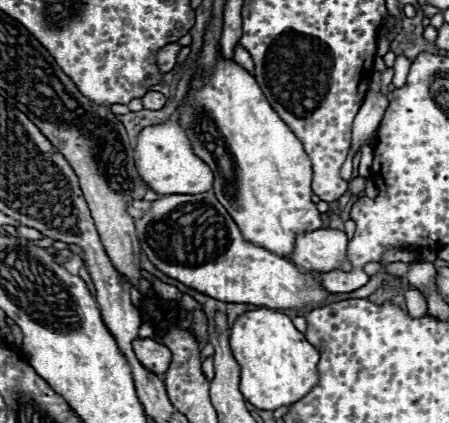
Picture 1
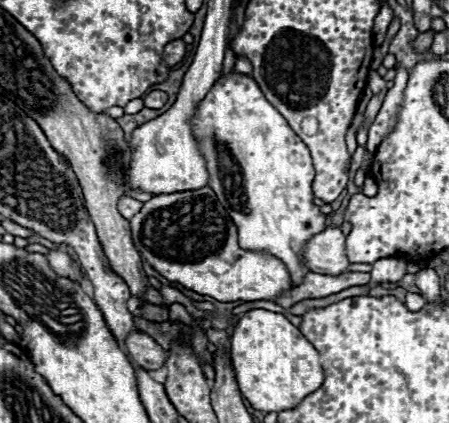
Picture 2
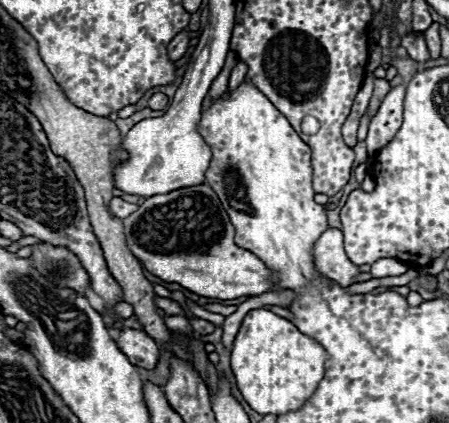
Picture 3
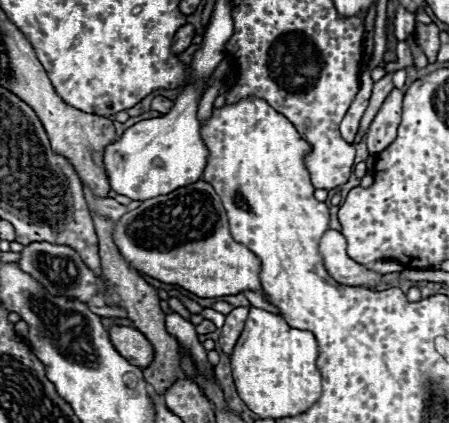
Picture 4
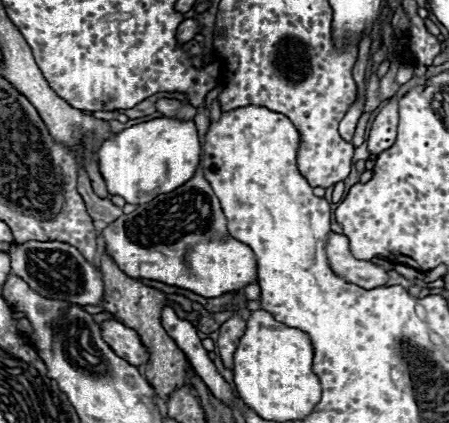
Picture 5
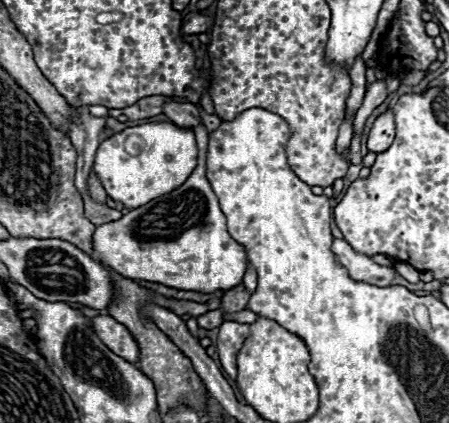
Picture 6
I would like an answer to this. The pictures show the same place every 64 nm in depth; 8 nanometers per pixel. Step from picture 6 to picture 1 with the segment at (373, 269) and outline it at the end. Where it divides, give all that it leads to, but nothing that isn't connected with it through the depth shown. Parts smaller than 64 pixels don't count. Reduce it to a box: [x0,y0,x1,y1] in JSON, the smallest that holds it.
[288,228,348,272]

